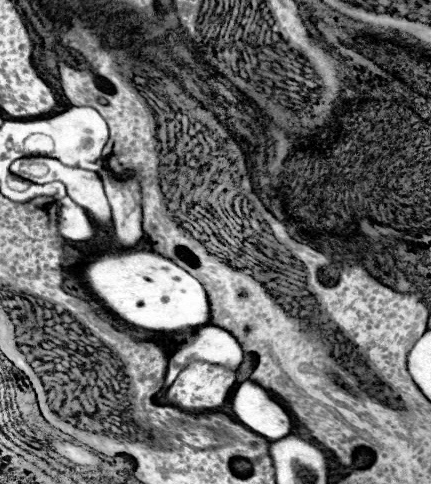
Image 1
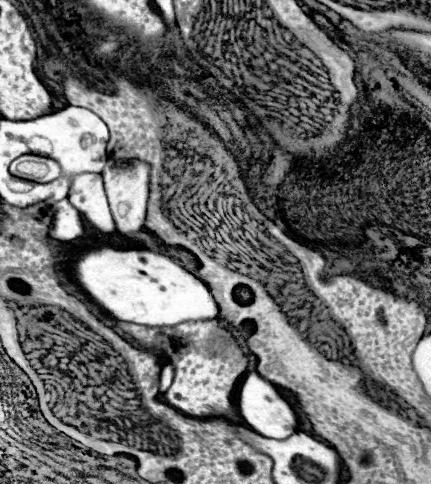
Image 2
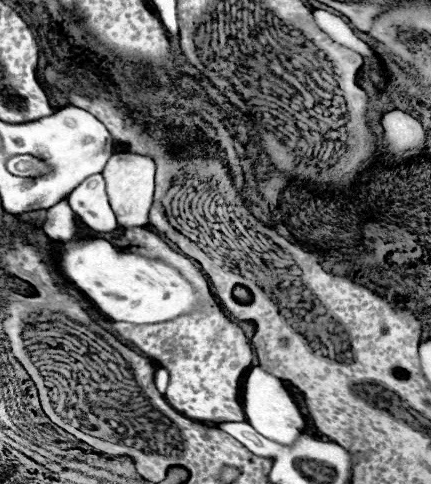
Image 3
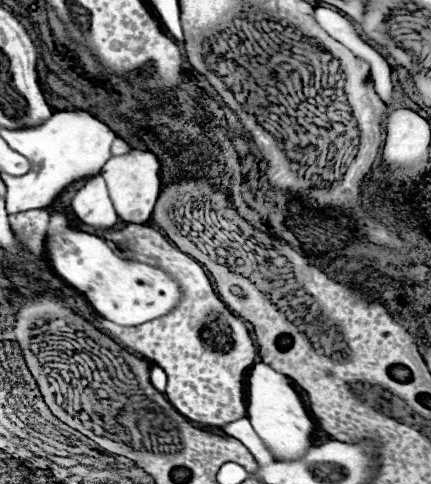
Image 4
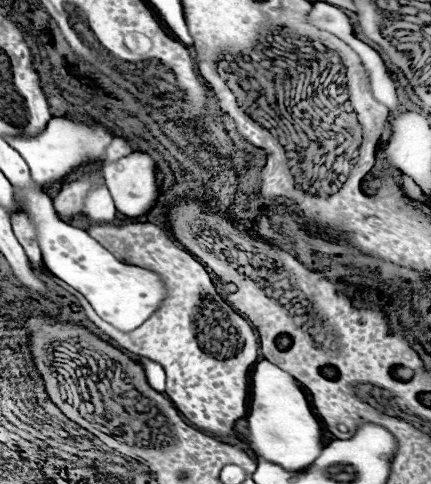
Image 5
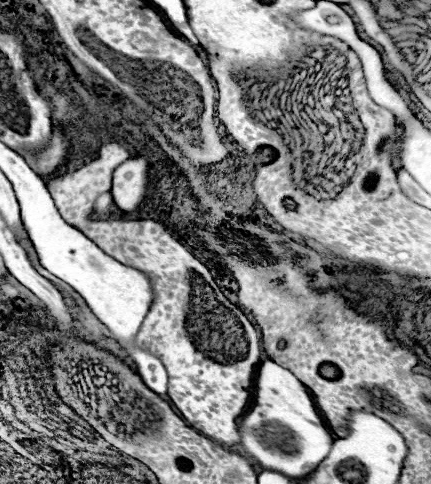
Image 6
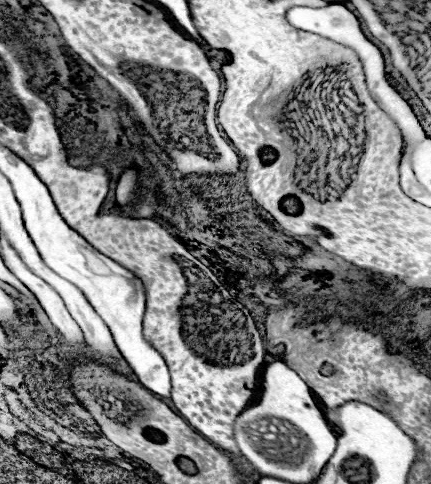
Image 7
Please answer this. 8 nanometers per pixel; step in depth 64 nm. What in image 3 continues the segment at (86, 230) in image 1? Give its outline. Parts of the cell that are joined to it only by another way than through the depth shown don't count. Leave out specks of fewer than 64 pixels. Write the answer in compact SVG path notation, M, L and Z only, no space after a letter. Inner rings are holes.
M60 200L56 206L48 210L46 222L44 222L44 232L52 240L70 240L78 232L76 226L76 214L68 206L66 200Z

